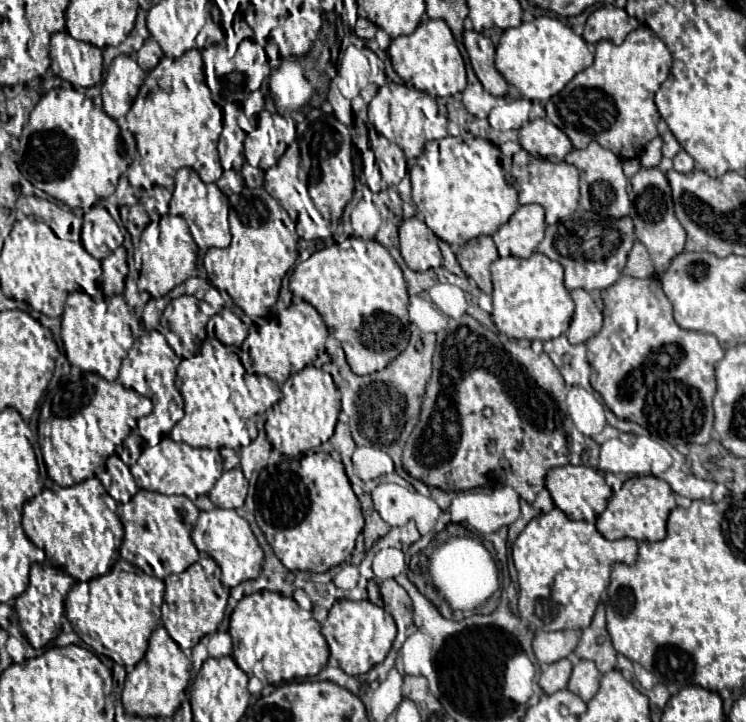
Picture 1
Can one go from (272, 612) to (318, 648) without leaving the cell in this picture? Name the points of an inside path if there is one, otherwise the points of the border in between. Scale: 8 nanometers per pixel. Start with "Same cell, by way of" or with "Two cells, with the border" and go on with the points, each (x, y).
Same cell, by way of (289, 615), (303, 644)

